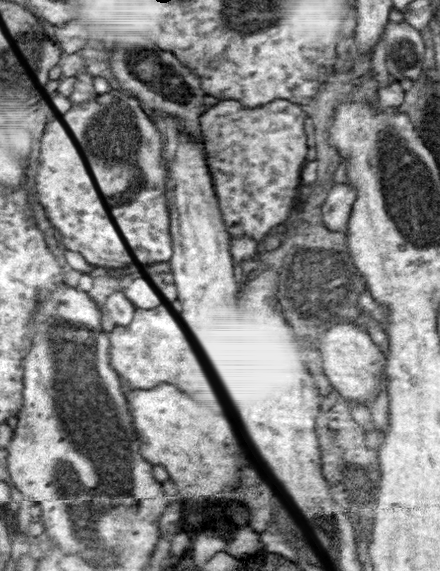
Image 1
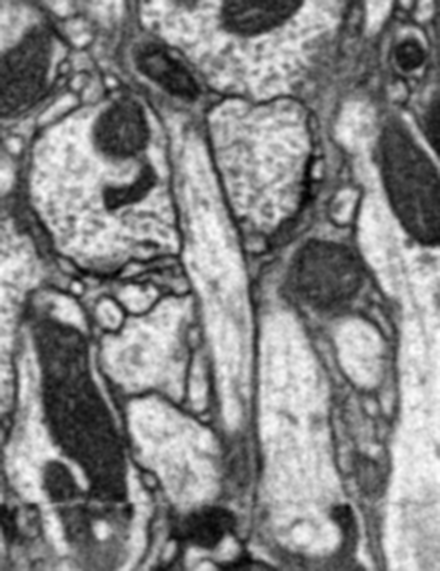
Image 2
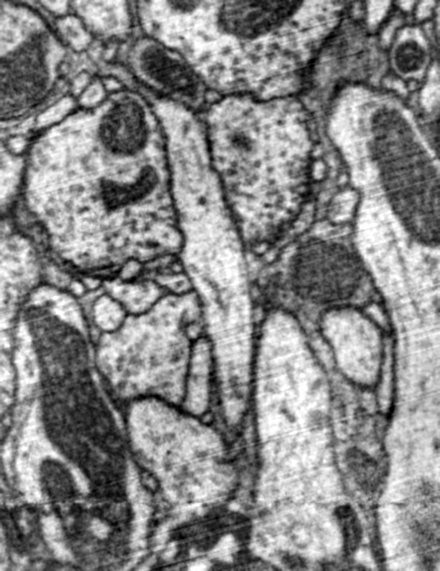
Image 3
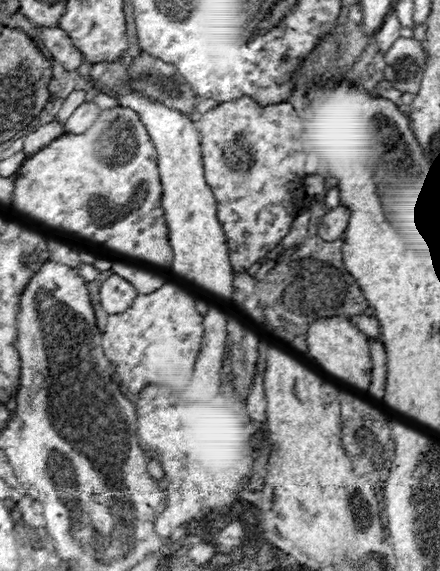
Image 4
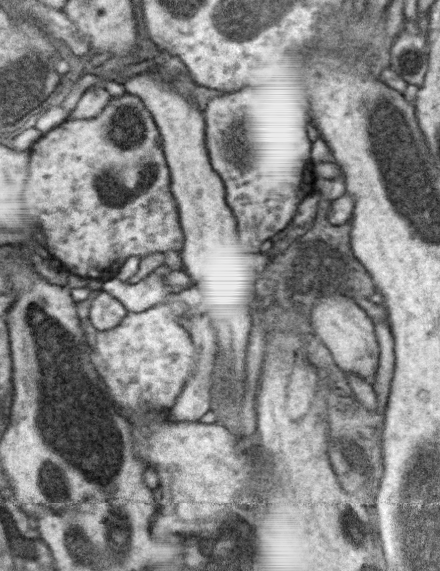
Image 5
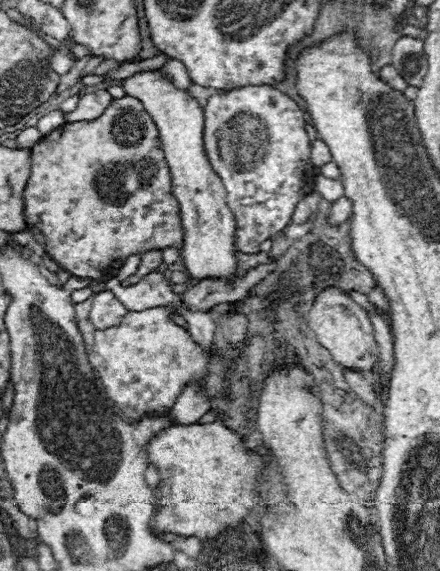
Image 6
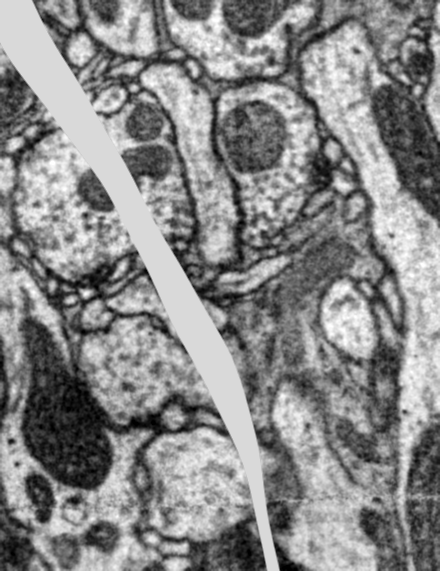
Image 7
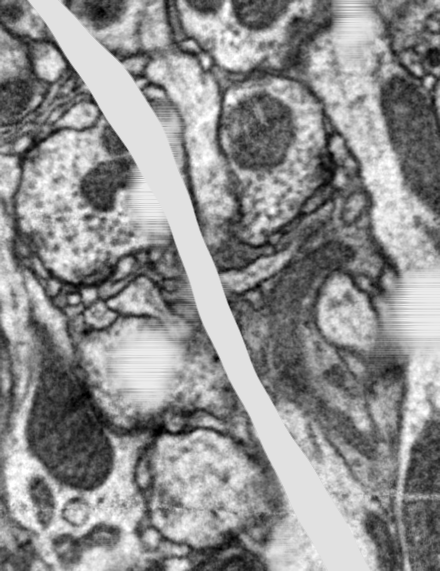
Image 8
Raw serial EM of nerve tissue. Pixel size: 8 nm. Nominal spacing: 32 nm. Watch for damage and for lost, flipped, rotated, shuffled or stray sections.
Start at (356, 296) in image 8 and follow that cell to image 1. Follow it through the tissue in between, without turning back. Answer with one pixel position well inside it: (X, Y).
(353, 363)

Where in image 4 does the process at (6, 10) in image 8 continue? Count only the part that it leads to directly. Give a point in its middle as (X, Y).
(57, 43)

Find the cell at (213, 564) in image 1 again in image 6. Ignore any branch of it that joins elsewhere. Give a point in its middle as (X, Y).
(191, 545)

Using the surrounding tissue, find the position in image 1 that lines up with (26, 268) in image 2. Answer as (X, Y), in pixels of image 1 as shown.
(34, 263)

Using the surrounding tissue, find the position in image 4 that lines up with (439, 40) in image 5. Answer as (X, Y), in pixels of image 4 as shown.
(434, 49)

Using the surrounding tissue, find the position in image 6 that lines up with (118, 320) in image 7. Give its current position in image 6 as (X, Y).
(131, 314)

